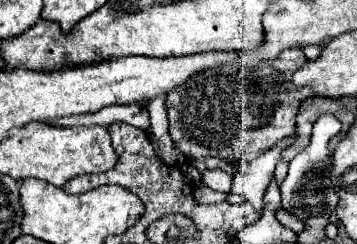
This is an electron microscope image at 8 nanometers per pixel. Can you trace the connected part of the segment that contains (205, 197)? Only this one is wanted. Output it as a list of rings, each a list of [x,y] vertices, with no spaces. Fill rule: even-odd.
[[[198,184],[198,186],[194,188],[192,196],[194,196],[194,200],[196,200],[198,204],[216,204],[216,202],[224,202],[224,200],[226,200],[226,194],[216,192],[216,190],[210,190],[210,188],[204,186],[204,184]]]

